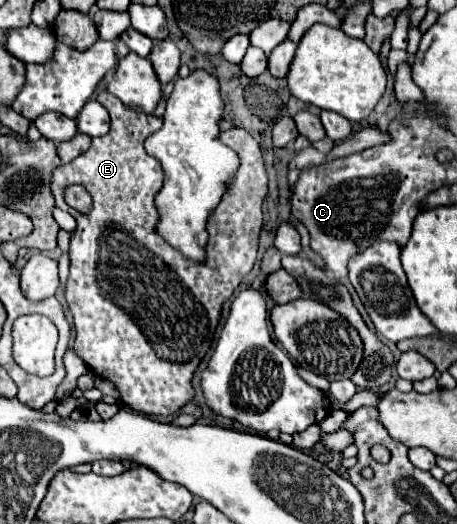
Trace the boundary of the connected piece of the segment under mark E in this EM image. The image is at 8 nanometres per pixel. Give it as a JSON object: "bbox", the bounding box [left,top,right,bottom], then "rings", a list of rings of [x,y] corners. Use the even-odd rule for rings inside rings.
{"bbox":[51,90,267,416],"rings":[[[107,90],[97,94],[97,102],[101,102],[111,116],[109,134],[93,138],[93,144],[85,154],[77,156],[69,164],[55,168],[57,172],[51,176],[51,194],[55,196],[57,208],[69,212],[77,220],[77,228],[75,232],[71,232],[69,246],[71,272],[65,282],[65,300],[75,322],[73,352],[91,370],[95,370],[93,374],[111,380],[119,390],[121,400],[135,412],[171,416],[193,400],[195,390],[191,386],[191,380],[201,358],[207,354],[213,342],[221,308],[255,264],[259,234],[263,226],[261,204],[267,196],[267,172],[259,144],[243,128],[233,128],[221,134],[221,142],[225,142],[239,154],[241,166],[231,188],[221,198],[221,204],[211,214],[211,220],[207,224],[207,262],[191,262],[167,242],[159,240],[159,236],[155,234],[159,214],[153,200],[163,184],[163,168],[155,158],[147,156],[143,142],[149,134],[161,128],[161,118],[127,108],[117,96],[109,94]],[[67,184],[81,184],[93,196],[93,210],[89,214],[79,214],[71,206],[67,206],[67,202],[63,200],[63,188]]]}

